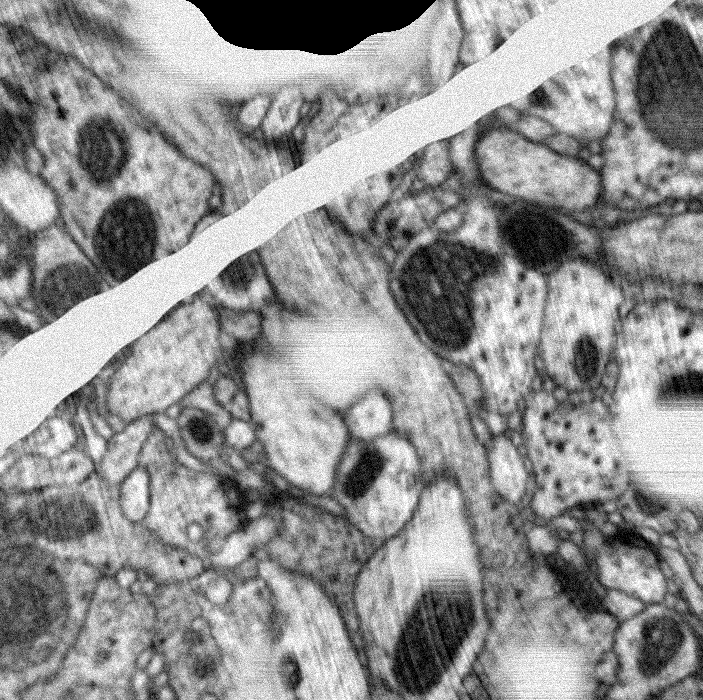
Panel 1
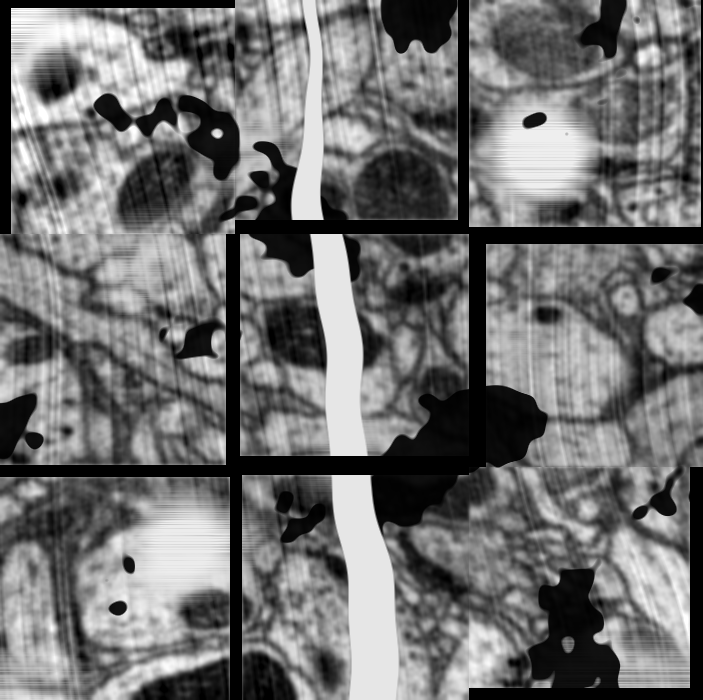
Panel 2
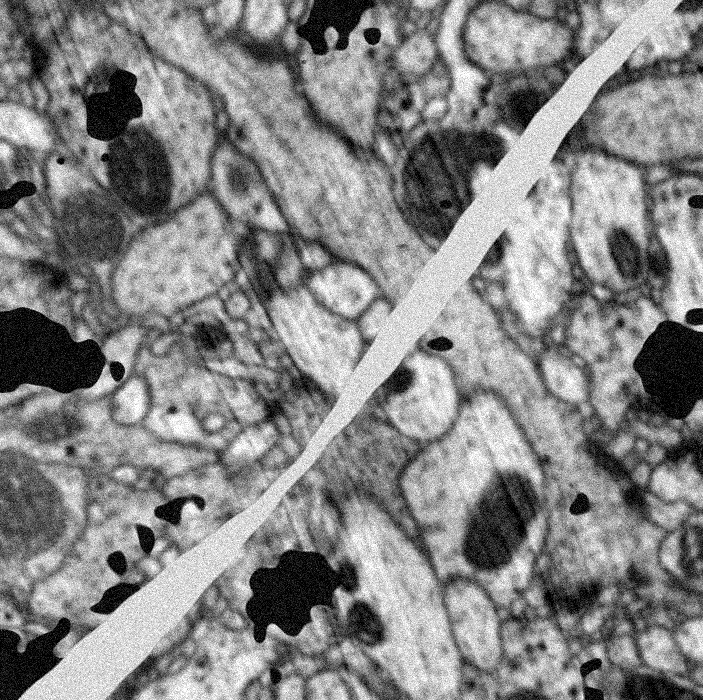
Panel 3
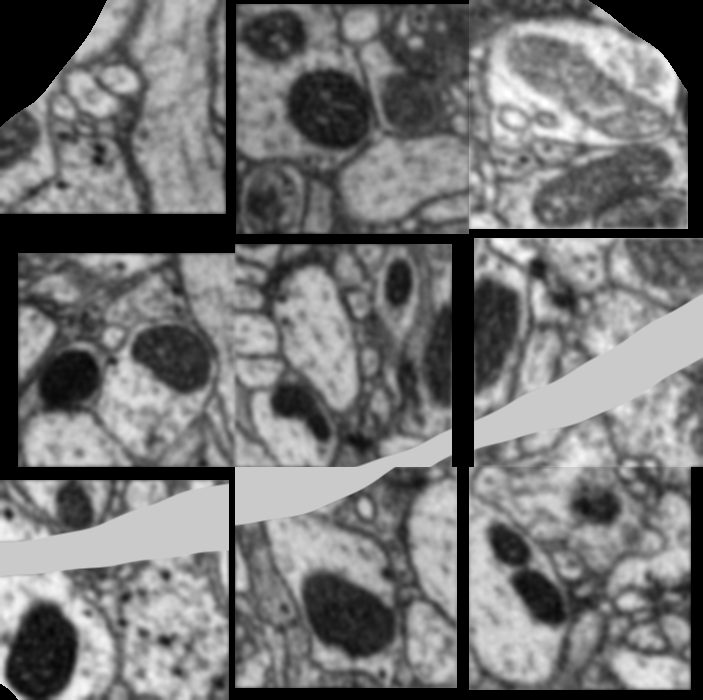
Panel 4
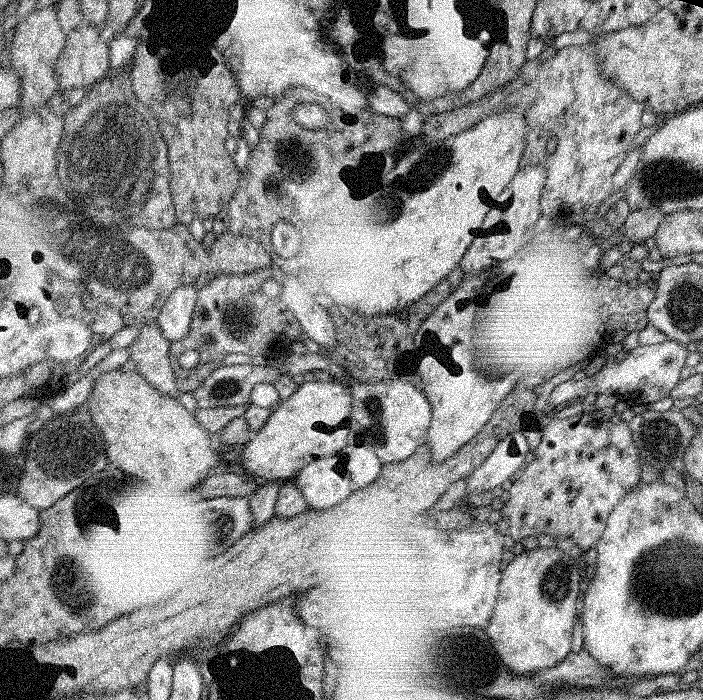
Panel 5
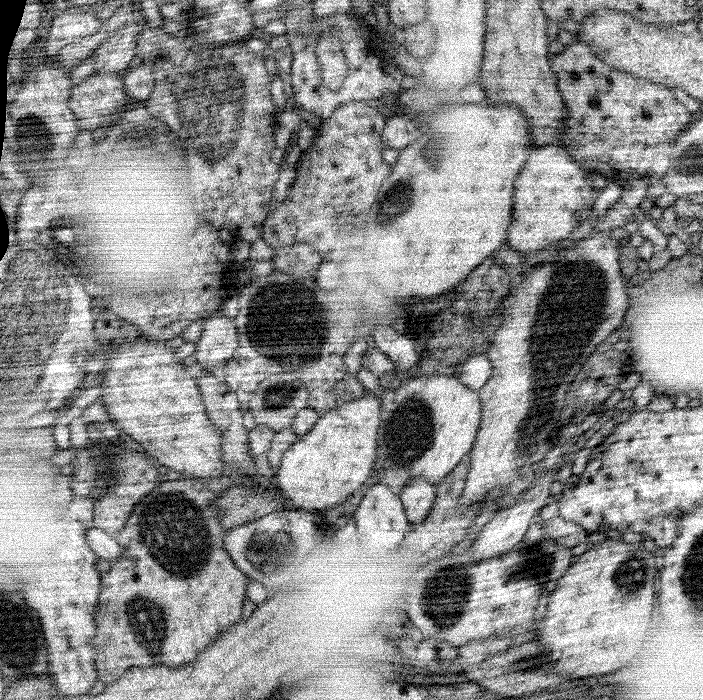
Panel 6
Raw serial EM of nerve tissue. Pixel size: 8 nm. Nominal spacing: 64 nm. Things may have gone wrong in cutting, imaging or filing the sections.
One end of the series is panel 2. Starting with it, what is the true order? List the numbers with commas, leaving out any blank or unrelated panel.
2, 6, 4, 5, 1, 3

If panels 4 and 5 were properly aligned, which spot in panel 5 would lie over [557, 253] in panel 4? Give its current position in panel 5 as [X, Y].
[170, 276]

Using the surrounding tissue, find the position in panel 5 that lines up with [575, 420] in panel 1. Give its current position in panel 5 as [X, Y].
[563, 513]

